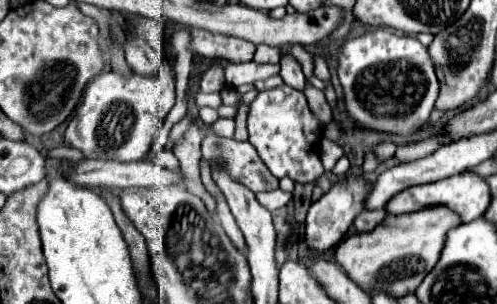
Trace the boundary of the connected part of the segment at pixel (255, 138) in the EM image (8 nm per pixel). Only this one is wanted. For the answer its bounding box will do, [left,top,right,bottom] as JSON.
[247,85,325,183]

